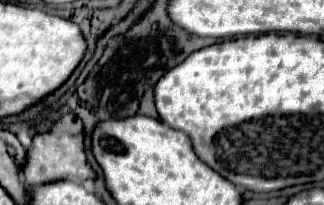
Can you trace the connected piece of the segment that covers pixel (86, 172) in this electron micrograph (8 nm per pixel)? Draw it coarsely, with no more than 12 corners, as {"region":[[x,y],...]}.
{"region":[[63,114],[33,136],[19,178],[39,186],[95,178],[83,124]]}

